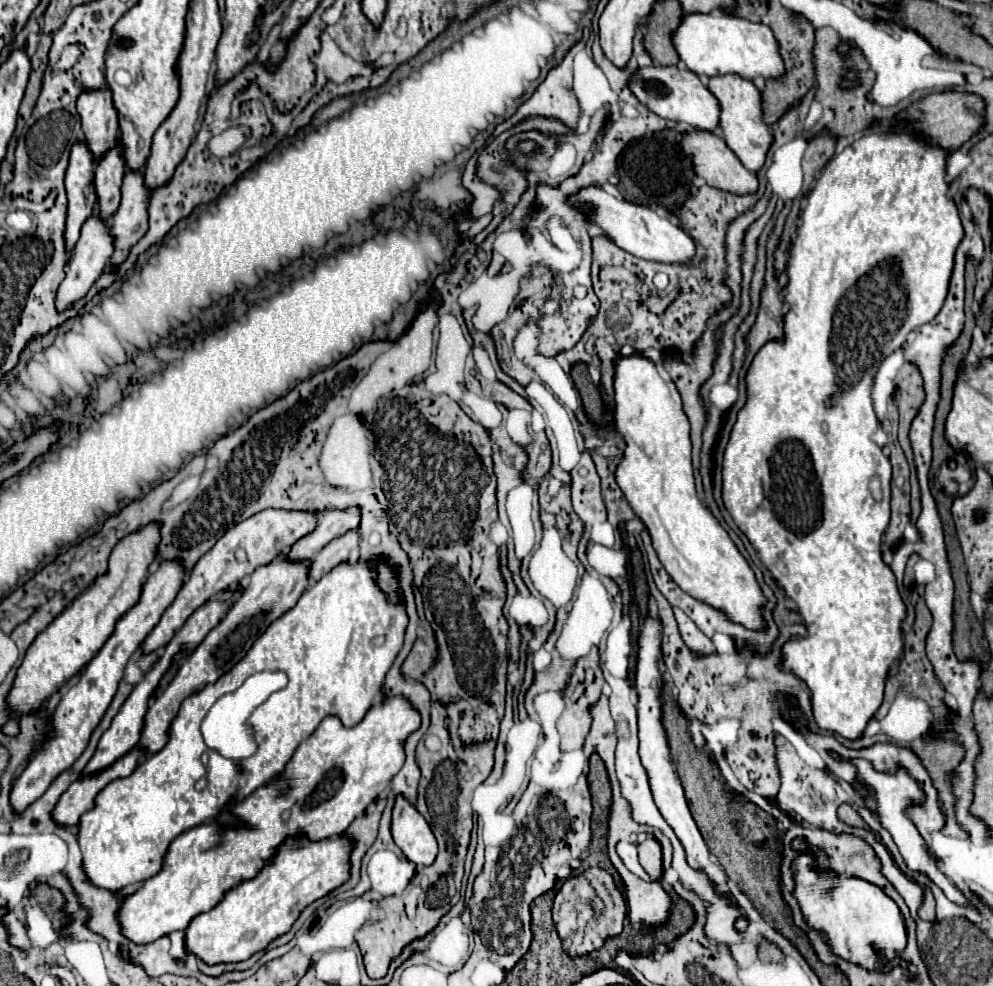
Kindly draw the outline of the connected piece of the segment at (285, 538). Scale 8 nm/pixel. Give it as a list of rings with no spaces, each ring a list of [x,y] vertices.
[[[262,510],[260,514],[254,514],[252,518],[236,524],[230,528],[212,550],[208,550],[192,568],[188,574],[188,580],[180,588],[178,596],[174,598],[172,606],[162,614],[158,626],[148,634],[144,644],[140,646],[142,652],[154,652],[158,648],[164,648],[174,634],[186,624],[186,620],[196,612],[198,606],[202,606],[208,598],[216,596],[220,590],[234,586],[244,576],[250,576],[254,570],[270,564],[274,558],[278,558],[282,552],[292,546],[292,542],[308,536],[314,530],[316,514],[310,512],[288,512],[288,510]]]

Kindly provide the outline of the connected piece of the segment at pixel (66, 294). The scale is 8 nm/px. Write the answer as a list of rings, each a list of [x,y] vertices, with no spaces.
[[[96,206],[94,212],[92,212],[92,216],[84,222],[82,232],[80,232],[80,240],[78,240],[74,252],[72,252],[72,258],[68,260],[66,278],[64,278],[64,282],[60,284],[60,290],[58,290],[56,308],[64,310],[74,300],[82,298],[90,290],[90,286],[96,282],[96,278],[104,272],[104,268],[106,268],[106,264],[108,264],[108,260],[110,260],[112,254],[114,254],[114,236],[110,234],[110,224],[100,218],[100,210]]]

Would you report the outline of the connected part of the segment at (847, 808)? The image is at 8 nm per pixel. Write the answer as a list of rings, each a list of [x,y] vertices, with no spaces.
[[[848,802],[840,804],[840,808],[838,808],[838,816],[840,816],[844,822],[854,824],[854,826],[864,826],[864,824],[866,824],[866,822],[860,818],[860,814],[858,814]]]

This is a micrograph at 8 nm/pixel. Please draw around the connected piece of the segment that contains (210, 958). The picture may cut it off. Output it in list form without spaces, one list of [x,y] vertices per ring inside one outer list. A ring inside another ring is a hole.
[[[340,836],[320,842],[288,838],[276,852],[274,862],[264,866],[256,878],[234,886],[224,894],[224,900],[218,906],[192,918],[184,932],[188,950],[208,964],[218,964],[240,962],[266,948],[268,942],[290,930],[302,908],[348,880],[350,848],[350,842]]]

